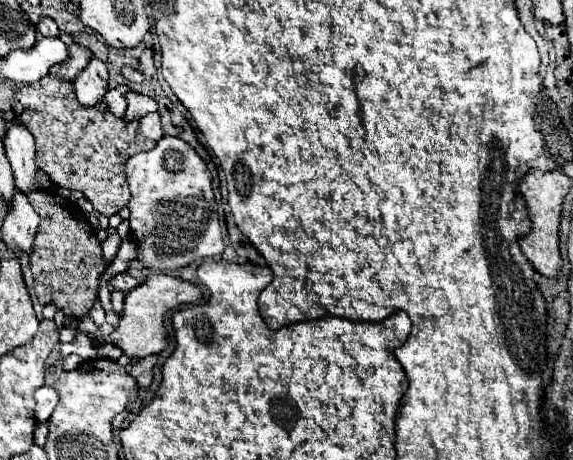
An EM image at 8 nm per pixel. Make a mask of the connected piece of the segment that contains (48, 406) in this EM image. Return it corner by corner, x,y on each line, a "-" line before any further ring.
44,385
36,391
36,419
48,421
58,405
58,391
52,385

